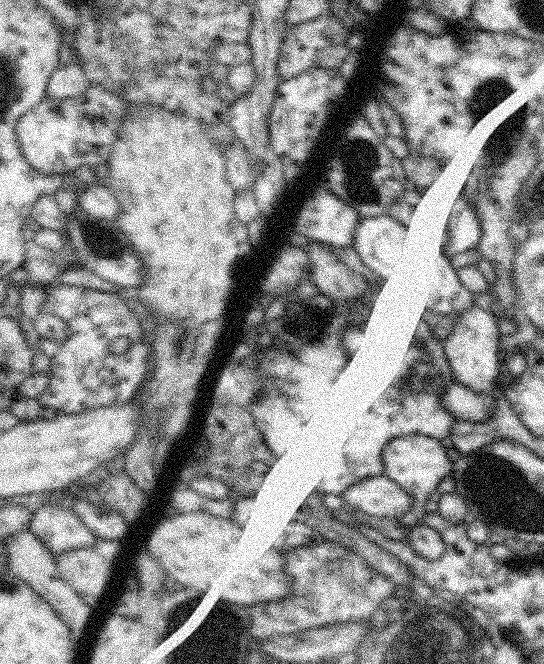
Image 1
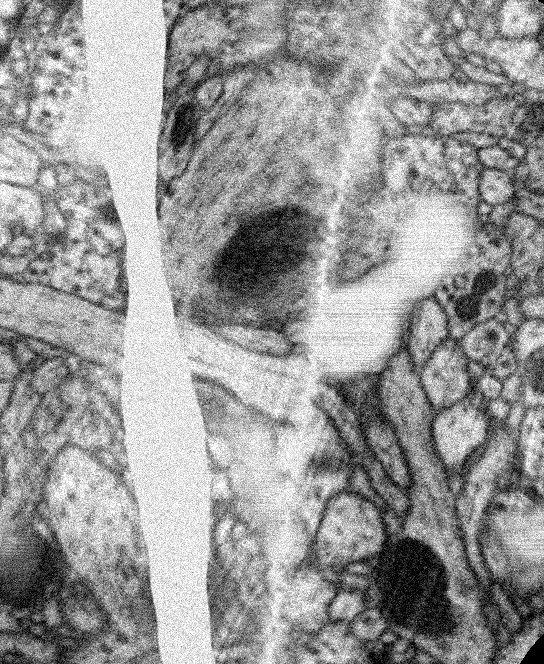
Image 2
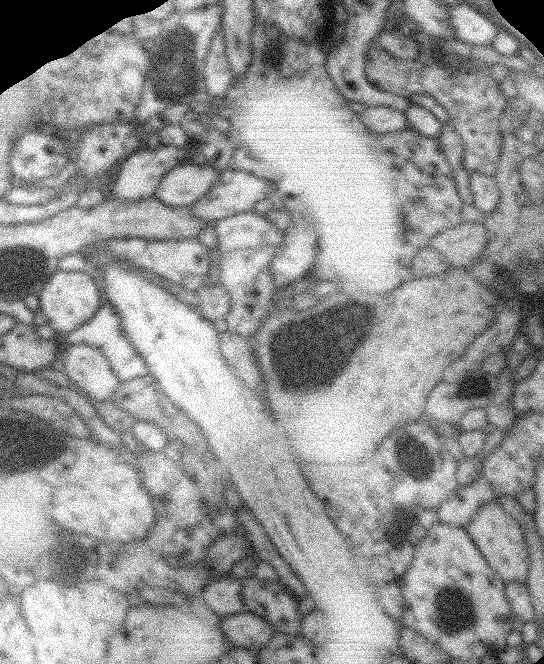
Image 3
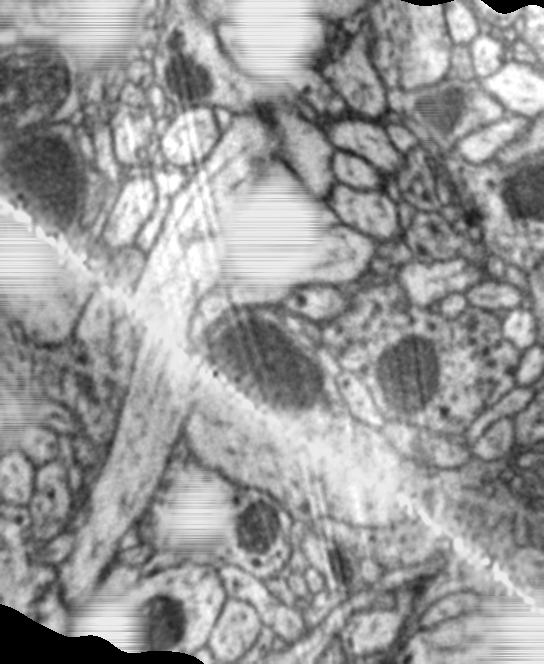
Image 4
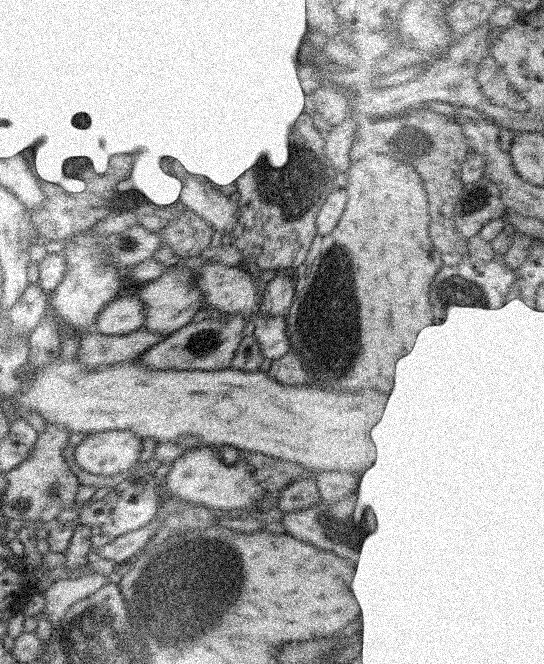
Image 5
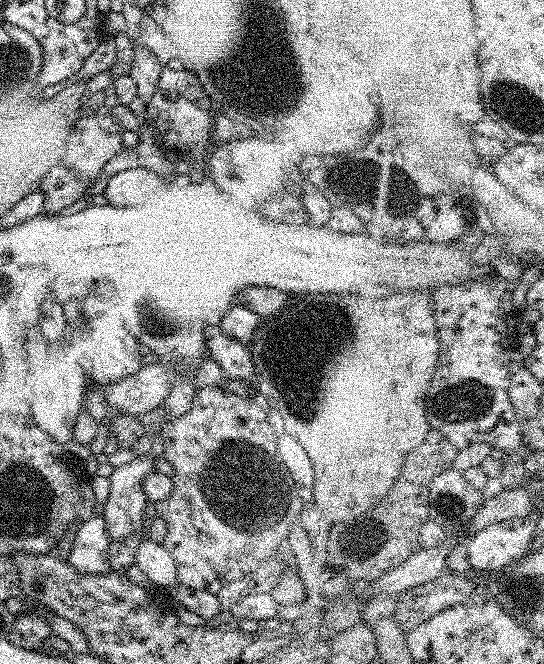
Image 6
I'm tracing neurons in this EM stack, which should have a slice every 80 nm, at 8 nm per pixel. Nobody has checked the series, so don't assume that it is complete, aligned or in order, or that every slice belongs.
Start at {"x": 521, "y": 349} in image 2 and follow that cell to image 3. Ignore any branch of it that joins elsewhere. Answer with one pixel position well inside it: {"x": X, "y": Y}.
{"x": 217, "y": 78}

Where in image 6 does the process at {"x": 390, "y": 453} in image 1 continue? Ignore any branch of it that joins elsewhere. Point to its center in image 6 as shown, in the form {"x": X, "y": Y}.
{"x": 130, "y": 187}

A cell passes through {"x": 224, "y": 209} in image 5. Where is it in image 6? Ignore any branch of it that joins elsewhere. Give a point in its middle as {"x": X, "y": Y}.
{"x": 123, "y": 512}

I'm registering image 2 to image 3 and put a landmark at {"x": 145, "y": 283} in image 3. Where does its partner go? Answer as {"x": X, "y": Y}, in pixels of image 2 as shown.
{"x": 348, "y": 437}

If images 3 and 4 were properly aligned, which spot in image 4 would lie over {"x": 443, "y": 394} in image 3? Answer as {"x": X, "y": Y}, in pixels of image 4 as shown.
{"x": 320, "y": 533}

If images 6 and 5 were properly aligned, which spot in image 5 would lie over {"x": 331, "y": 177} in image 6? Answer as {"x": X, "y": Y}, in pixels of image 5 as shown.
{"x": 314, "y": 521}

